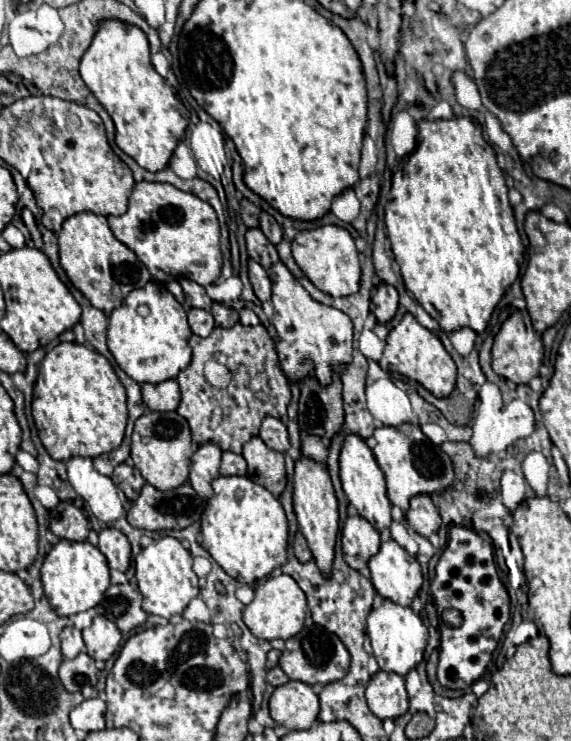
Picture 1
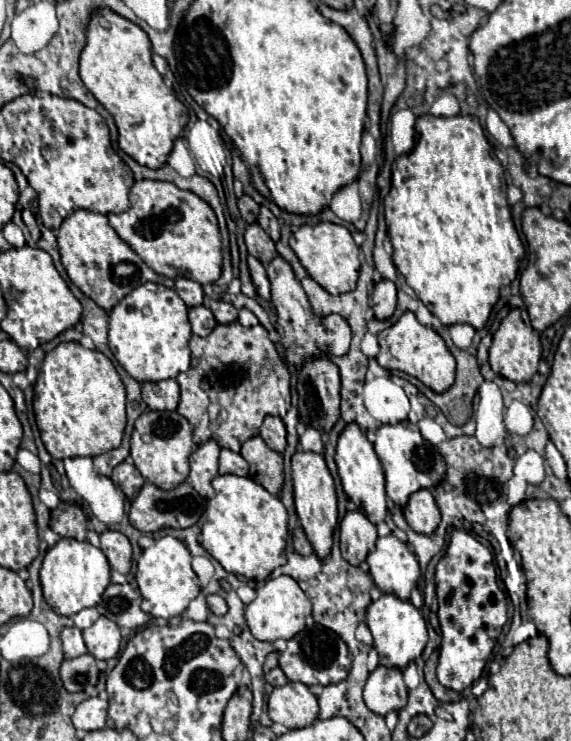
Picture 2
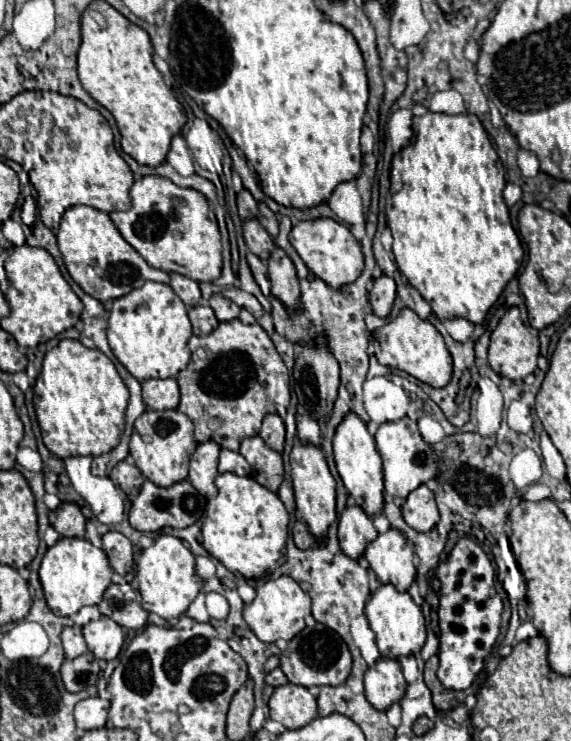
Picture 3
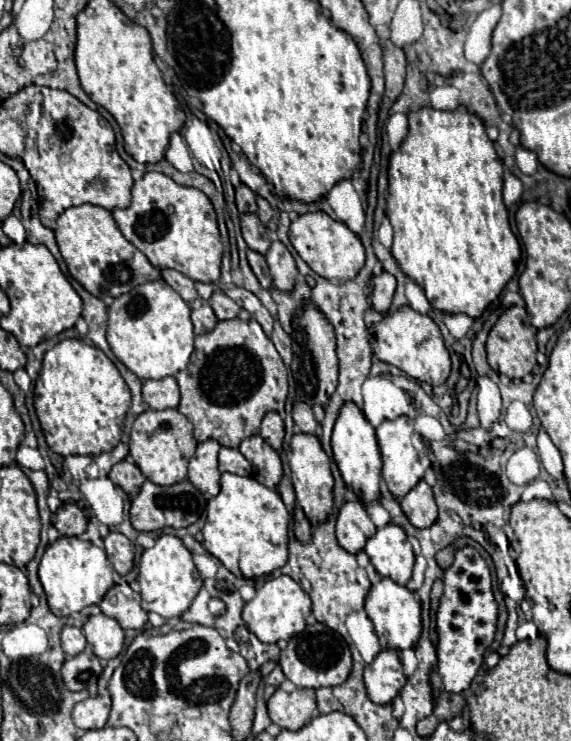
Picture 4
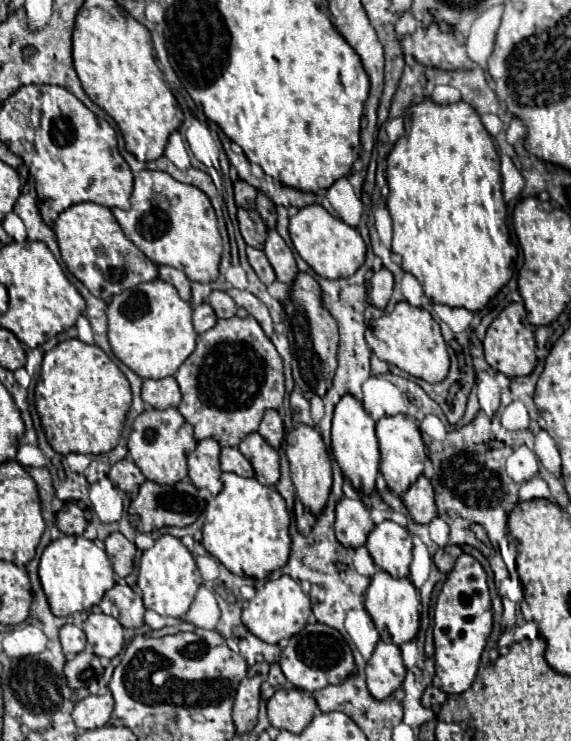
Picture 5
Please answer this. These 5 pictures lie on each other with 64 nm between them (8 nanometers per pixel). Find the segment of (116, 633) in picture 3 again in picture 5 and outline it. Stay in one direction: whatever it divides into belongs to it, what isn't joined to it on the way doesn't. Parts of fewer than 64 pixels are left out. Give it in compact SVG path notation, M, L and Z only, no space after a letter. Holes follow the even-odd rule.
M92 612L82 624L82 630L86 632L88 644L94 648L96 656L114 658L124 648L124 628L108 614Z

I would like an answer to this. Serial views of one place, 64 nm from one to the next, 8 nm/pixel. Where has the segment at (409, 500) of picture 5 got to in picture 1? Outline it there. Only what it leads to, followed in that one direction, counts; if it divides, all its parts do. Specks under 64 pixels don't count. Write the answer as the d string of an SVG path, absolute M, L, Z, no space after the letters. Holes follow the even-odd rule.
M426 494L414 496L410 500L410 510L406 512L406 520L408 520L408 526L424 538L438 532L438 528L440 528L438 510L432 504L432 498Z

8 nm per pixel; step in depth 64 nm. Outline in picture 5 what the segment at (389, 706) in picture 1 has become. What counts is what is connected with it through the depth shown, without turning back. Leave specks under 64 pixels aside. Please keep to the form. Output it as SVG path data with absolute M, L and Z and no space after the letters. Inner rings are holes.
M378 642L372 658L366 666L366 684L376 700L386 700L404 682L406 668L402 664L400 648L394 644Z

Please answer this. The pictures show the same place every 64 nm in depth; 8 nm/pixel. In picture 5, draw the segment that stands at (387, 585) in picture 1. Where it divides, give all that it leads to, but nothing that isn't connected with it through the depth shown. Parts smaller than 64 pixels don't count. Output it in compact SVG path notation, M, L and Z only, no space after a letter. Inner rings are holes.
M386 520L376 524L368 534L366 548L374 560L374 564L396 578L410 576L412 562L412 540L406 528Z

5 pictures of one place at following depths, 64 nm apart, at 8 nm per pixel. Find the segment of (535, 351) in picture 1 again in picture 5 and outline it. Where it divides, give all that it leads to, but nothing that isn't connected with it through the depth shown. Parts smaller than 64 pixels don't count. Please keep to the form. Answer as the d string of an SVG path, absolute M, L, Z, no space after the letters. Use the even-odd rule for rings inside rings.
M508 304L500 316L490 324L486 338L484 338L484 354L486 362L492 370L506 374L508 378L528 376L536 366L536 340L534 340L534 326L526 320L526 310L522 304Z

